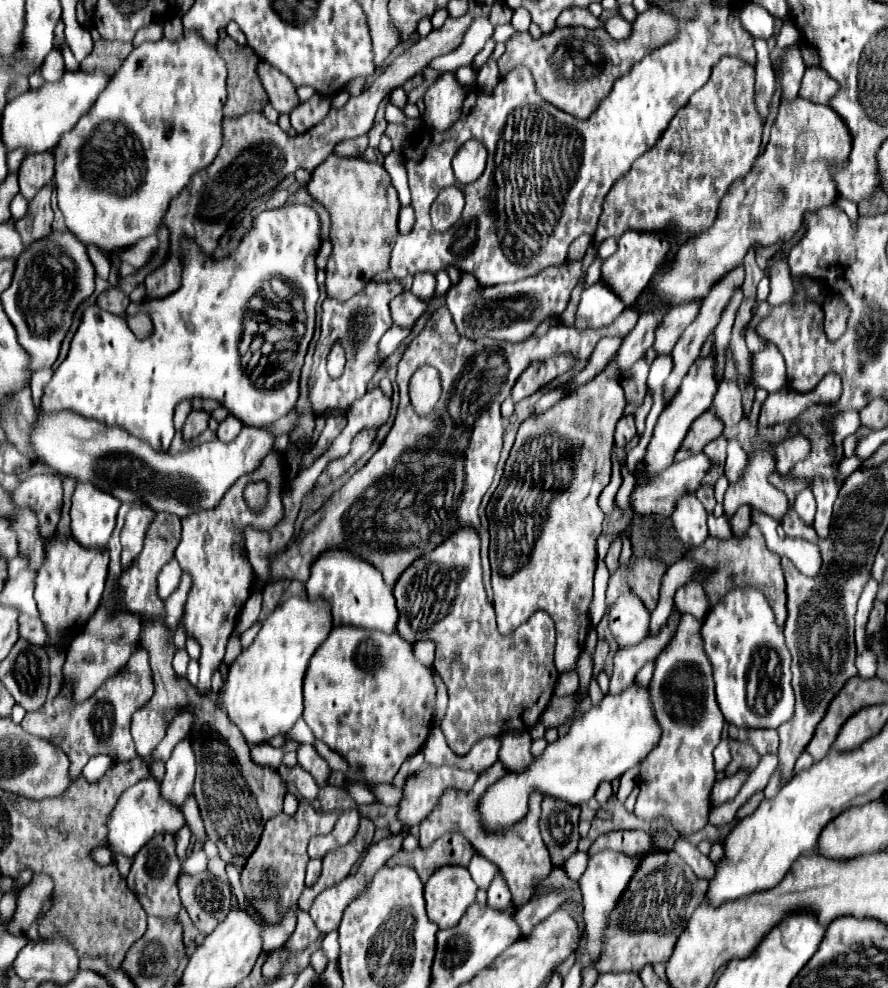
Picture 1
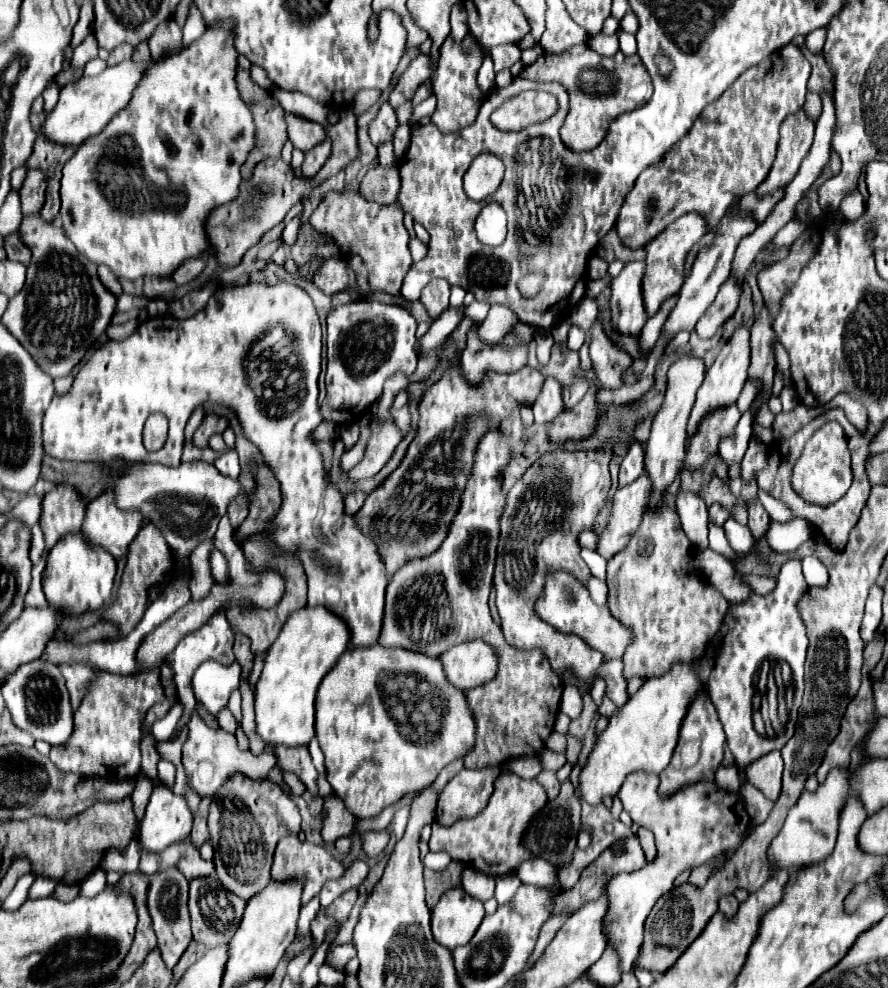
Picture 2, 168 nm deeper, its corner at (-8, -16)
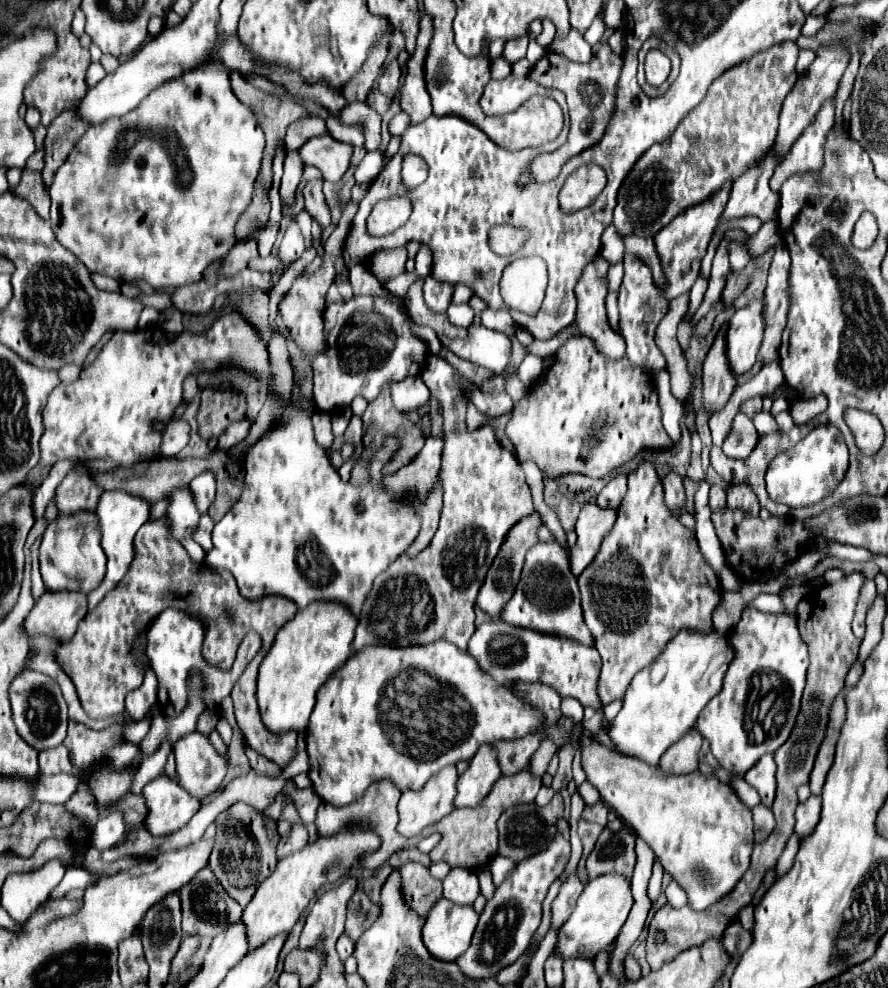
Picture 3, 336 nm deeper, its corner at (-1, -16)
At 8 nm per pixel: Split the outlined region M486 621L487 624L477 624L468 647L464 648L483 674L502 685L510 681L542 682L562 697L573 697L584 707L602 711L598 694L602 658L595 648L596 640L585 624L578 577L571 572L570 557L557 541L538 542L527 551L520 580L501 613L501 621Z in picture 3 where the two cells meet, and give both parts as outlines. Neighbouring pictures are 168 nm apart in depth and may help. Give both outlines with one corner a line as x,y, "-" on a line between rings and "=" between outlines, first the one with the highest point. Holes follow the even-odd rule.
557,541
538,542
527,551
520,580
513,597
501,613
501,621
552,636
578,640
588,648
596,644
592,632
585,624
578,577
571,572
570,557
=
486,621
487,624
477,624
468,647
464,648
475,659
483,674
502,685
510,681
542,682
554,688
562,697
573,697
584,707
602,711
598,694
602,658
595,647
588,648
578,640
552,636
530,628
504,624
502,621

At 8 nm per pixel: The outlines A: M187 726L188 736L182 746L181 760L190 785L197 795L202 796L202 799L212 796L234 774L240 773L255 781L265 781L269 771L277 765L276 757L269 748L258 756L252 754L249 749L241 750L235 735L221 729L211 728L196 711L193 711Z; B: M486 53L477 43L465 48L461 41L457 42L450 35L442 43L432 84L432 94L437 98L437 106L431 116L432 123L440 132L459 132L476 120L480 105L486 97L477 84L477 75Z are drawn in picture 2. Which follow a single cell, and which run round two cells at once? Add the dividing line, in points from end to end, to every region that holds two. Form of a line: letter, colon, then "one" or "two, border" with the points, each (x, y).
A: one
B: one

